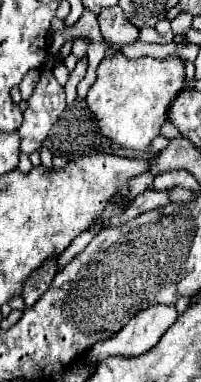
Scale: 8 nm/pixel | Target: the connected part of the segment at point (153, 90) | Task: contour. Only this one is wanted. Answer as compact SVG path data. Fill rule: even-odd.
M114 54L100 62L96 70L96 82L86 96L86 104L106 138L124 148L146 150L160 134L162 124L166 124L168 106L180 94L184 82L184 62L178 56L168 56L164 60L142 56L130 60L122 54Z

